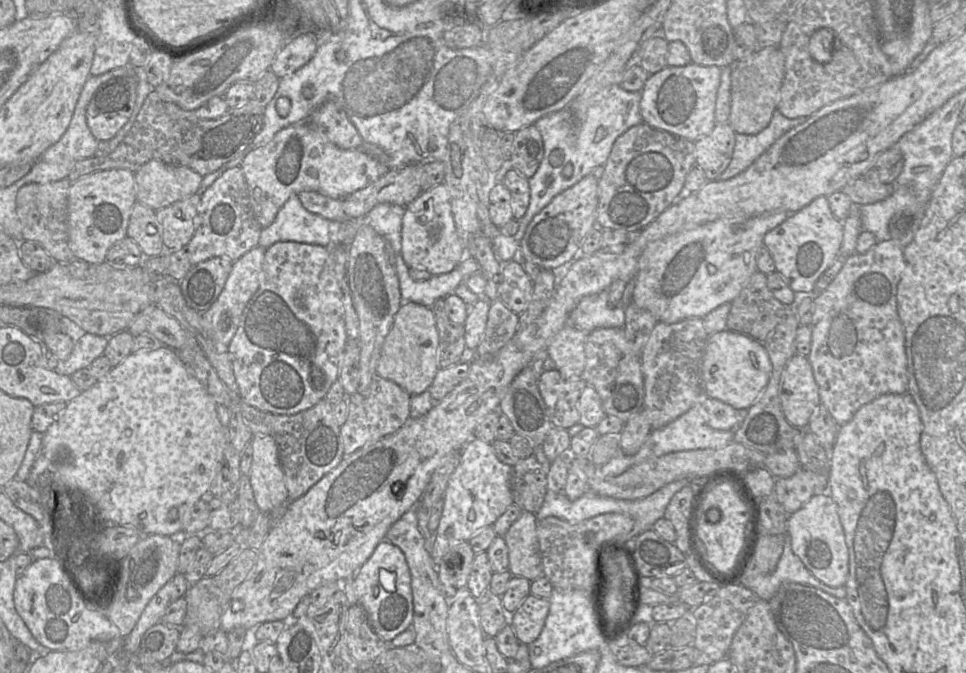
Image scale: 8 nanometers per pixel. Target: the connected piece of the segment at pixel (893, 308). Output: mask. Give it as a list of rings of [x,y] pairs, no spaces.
[[[892,239],[877,242],[864,254],[845,258],[841,270],[813,300],[811,348],[807,359],[818,387],[820,403],[838,426],[846,424],[857,410],[884,394],[906,391],[906,355],[903,326],[897,313],[897,286],[905,268],[903,248]]]

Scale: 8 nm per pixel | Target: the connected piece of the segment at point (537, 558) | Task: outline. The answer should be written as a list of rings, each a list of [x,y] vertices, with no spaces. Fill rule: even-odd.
[[[523,511],[503,536],[508,547],[510,573],[531,582],[544,575],[536,526],[536,514]]]

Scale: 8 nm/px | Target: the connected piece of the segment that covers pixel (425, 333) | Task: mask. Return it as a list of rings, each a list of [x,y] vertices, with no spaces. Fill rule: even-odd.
[[[402,302],[384,340],[376,373],[396,383],[411,396],[421,394],[429,389],[439,369],[438,342],[439,335],[432,308],[414,302]]]

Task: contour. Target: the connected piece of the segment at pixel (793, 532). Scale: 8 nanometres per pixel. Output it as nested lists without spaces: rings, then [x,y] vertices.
[[[817,493],[798,511],[788,515],[786,533],[791,540],[791,549],[807,570],[820,582],[830,587],[842,587],[848,579],[849,554],[840,523],[837,506],[828,493]]]

